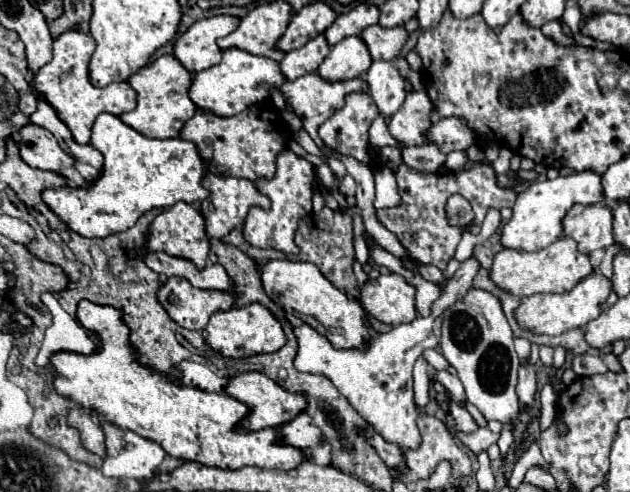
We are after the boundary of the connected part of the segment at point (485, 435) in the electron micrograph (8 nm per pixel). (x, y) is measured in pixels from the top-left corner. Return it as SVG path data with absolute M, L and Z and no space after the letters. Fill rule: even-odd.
M478 428L476 432L470 432L470 434L466 434L466 432L456 432L456 436L458 436L474 454L478 454L480 450L486 450L490 444L497 443L499 438L499 434L490 432L488 428Z

